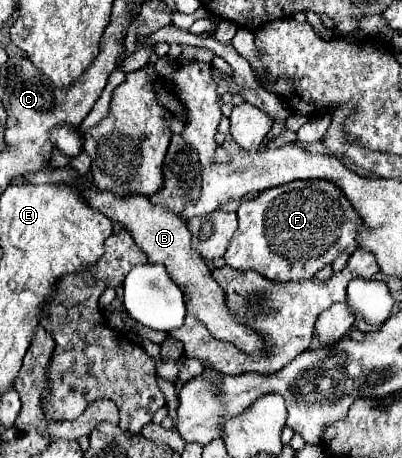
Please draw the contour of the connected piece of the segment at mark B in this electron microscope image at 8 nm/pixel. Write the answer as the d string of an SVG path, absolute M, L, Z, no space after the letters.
M91 186L91 190L85 194L85 200L91 206L99 208L101 214L111 218L113 222L121 222L123 228L133 236L135 244L147 254L151 264L163 264L167 268L171 280L175 284L179 284L181 290L185 292L185 296L189 298L189 304L187 304L189 312L193 316L197 316L207 326L207 330L213 334L213 338L233 342L247 354L263 354L263 350L265 350L263 340L247 326L241 326L229 314L221 286L213 280L211 270L205 264L205 260L199 258L199 254L195 254L195 250L191 246L191 232L189 232L187 224L177 214L171 214L165 206L151 204L147 196L137 194L137 196L119 198L113 194L99 192L95 186Z

